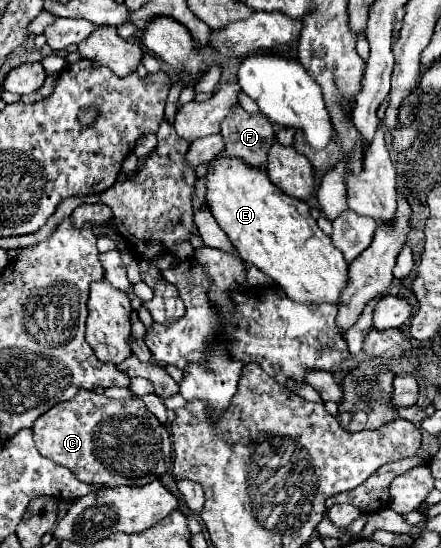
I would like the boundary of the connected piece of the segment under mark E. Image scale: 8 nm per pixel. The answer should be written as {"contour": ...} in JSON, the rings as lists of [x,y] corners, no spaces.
{"contour":[[[215,159],[213,171],[207,175],[207,205],[217,219],[219,227],[227,233],[231,243],[237,247],[239,257],[247,265],[255,265],[259,271],[267,273],[295,303],[339,303],[341,293],[347,287],[347,267],[343,253],[331,243],[317,221],[309,213],[309,205],[283,195],[263,171],[251,171],[239,159]]]}

